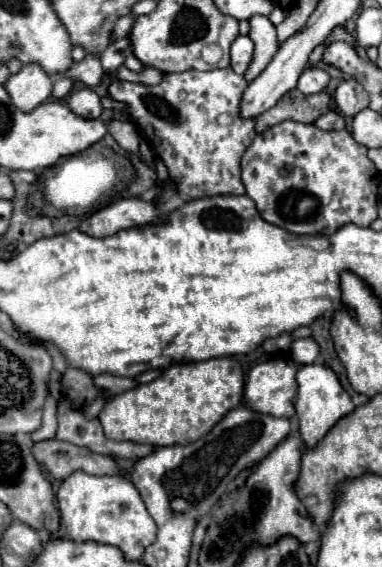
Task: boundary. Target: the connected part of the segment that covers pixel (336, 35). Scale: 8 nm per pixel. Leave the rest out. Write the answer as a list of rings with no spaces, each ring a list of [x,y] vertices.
[[[337,25],[331,33],[329,33],[329,37],[323,41],[323,45],[329,45],[329,43],[333,43],[333,41],[347,41],[349,45],[353,45],[353,47],[357,47],[359,43],[357,43],[357,39],[347,31],[347,27],[345,25]]]

